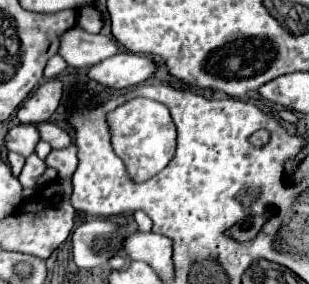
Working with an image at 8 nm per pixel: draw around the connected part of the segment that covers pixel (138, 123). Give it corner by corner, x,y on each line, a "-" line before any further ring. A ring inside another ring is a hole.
136,97
126,105
110,112
107,119
114,151
124,161
126,171
130,173
130,179
134,179
136,183
142,183
152,175
160,173
174,157
176,125
166,105
152,99

